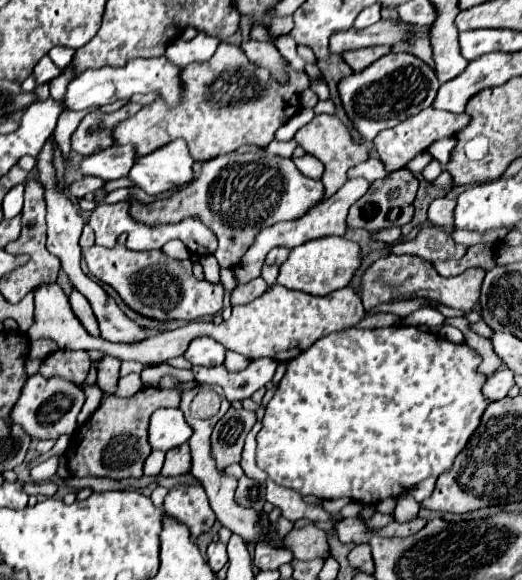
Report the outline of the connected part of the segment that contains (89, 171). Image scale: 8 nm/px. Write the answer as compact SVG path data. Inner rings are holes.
M111 145L81 163L83 175L95 175L105 181L127 177L133 163L137 161L137 151L133 145Z

